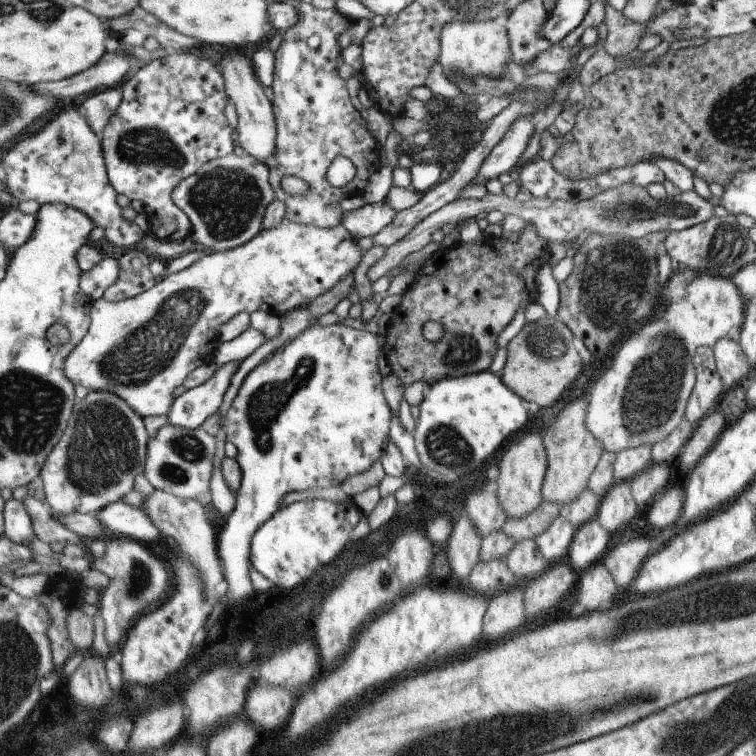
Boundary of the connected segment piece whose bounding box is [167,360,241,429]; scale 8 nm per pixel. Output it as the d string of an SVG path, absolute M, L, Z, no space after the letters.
M240 360L229 361L219 367L212 379L201 386L186 390L175 400L167 416L169 423L188 429L204 426L205 420L221 408L225 392L229 390L239 366Z

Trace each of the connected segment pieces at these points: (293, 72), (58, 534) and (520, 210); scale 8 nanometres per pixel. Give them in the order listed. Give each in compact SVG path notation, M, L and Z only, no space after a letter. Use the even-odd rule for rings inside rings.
M299 2L299 22L297 26L289 28L283 33L281 44L276 50L276 68L273 80L272 100L277 122L277 152L267 160L270 170L270 181L276 192L276 200L281 200L287 206L286 217L289 220L300 221L301 224L313 224L321 228L335 228L341 226L343 210L341 200L349 196L362 194L367 188L369 178L382 169L381 156L379 156L380 145L377 144L375 136L367 128L367 120L361 116L361 111L353 102L347 81L339 76L341 60L341 46L339 36L343 32L350 32L356 25L356 20L343 18L343 14L333 7L332 9L317 9L313 4ZM339 157L351 159L357 169L355 180L347 186L332 186L327 178L328 170L333 162ZM285 176L299 176L305 182L311 184L311 192L303 196L293 196L285 190L283 178Z
M28 496L24 500L27 512L33 521L33 530L36 536L43 542L61 542L63 544L76 544L79 547L87 546L88 541L83 540L78 534L70 531L51 514L50 506L35 496Z
M626 185L621 188L605 190L603 194L598 194L591 200L582 200L579 204L565 201L537 200L533 196L529 200L521 202L521 200L503 195L487 193L480 199L457 199L425 218L407 236L385 250L385 256L381 258L381 262L375 264L369 270L369 274L367 274L369 280L373 283L377 282L380 278L389 274L393 268L397 268L411 253L419 252L421 248L431 244L433 234L437 230L441 230L443 226L447 226L449 222L459 224L462 220L474 218L474 216L479 216L483 212L488 213L493 210L521 217L533 224L537 234L541 238L545 238L547 242L558 242L566 245L573 240L577 240L577 238L583 242L593 233L639 239L645 238L648 233L658 233L659 231L679 232L691 228L713 215L713 207L705 199L701 199L694 190L681 191L675 196L668 194L664 199L659 200L653 198L645 188Z

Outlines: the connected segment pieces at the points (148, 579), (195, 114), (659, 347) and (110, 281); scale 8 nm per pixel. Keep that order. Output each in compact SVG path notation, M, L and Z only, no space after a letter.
M115 535L110 538L105 554L92 560L91 568L109 576L109 586L101 591L99 605L100 616L105 624L105 638L109 646L121 646L127 636L127 630L135 626L141 615L147 615L159 608L159 586L165 590L171 586L169 574L170 560L166 556L157 556L155 549L145 542Z
M173 51L142 65L124 82L124 99L101 134L104 159L111 184L130 200L141 200L148 230L156 239L181 240L192 237L193 223L173 200L179 183L199 172L213 159L238 151L236 133L228 119L228 81L219 64L191 52Z
M704 272L691 275L685 296L669 304L659 320L651 320L640 326L635 334L623 338L621 346L605 370L605 374L594 384L589 396L587 424L589 430L602 440L605 451L619 454L627 447L654 444L667 438L686 416L688 400L692 396L696 382L693 355L701 345L712 346L725 337L737 338L744 326L746 300L742 299L736 284L724 276L711 276Z
M103 258L95 267L82 274L80 287L93 300L100 299L113 286L121 272L120 262L115 258Z

